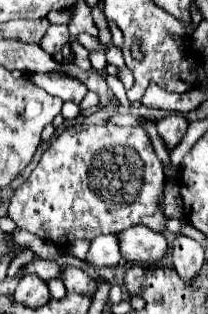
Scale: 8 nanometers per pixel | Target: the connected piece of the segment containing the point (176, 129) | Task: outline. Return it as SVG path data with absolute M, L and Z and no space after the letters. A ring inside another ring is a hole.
M174 113L174 115L168 115L168 117L160 119L156 125L158 125L158 133L162 135L162 139L166 141L168 151L170 151L186 135L186 129L188 129L190 121L184 115Z

